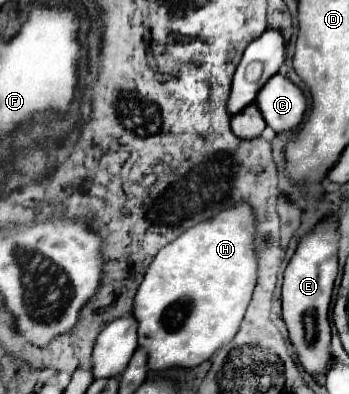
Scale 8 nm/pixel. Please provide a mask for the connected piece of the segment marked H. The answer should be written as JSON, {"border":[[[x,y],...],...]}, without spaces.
{"border":[[[246,201],[218,211],[214,217],[200,221],[162,247],[150,263],[144,281],[134,299],[134,317],[138,319],[138,345],[148,351],[148,367],[164,371],[170,367],[196,367],[232,339],[240,327],[244,311],[252,299],[258,279],[256,253],[256,217]]]}

